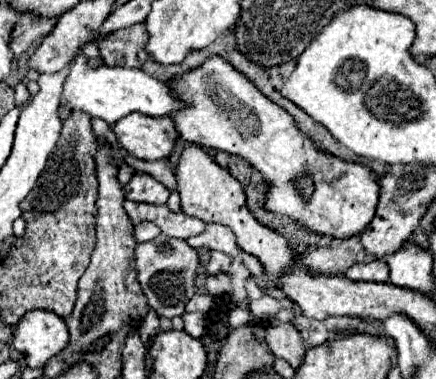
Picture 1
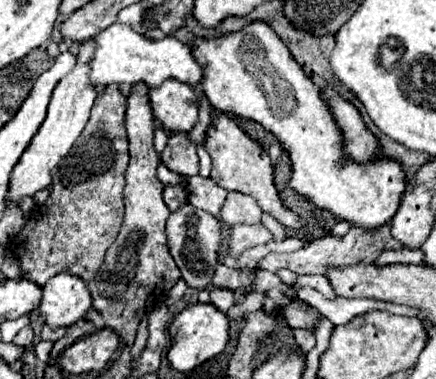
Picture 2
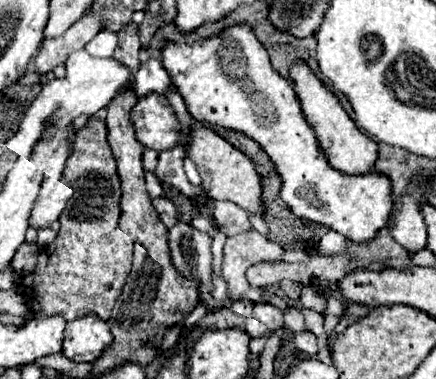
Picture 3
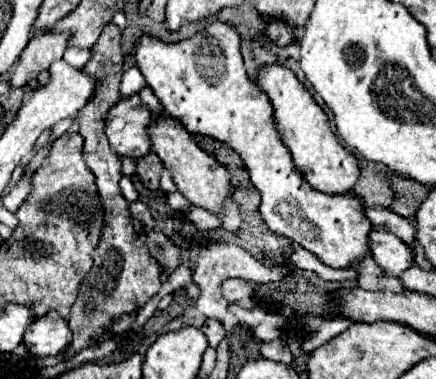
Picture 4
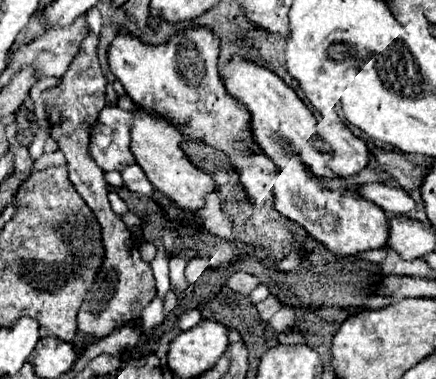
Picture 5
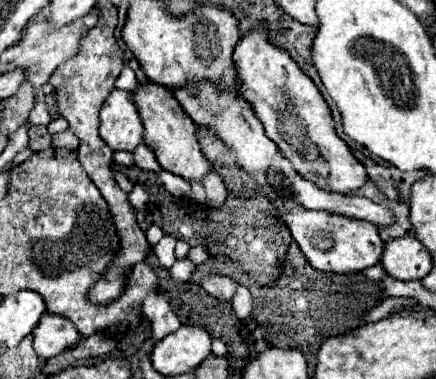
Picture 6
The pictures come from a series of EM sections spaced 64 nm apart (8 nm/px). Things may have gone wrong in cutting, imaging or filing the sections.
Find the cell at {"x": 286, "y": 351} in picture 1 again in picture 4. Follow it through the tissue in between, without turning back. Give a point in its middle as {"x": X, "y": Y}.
{"x": 270, "y": 329}

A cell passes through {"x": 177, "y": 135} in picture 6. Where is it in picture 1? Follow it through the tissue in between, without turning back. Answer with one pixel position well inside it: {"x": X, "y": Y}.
{"x": 207, "y": 192}

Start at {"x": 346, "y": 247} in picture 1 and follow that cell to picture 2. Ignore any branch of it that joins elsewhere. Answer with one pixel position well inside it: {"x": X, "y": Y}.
{"x": 358, "y": 246}

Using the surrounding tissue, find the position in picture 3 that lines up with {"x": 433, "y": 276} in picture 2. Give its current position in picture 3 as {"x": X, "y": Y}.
{"x": 432, "y": 273}

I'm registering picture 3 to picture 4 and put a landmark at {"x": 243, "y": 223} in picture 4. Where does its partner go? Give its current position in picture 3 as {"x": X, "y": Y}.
{"x": 266, "y": 210}

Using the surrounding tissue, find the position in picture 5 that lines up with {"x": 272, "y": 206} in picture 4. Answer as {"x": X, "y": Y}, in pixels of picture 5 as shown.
{"x": 281, "y": 195}

